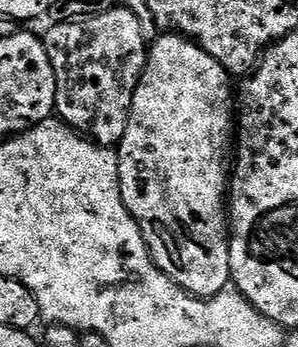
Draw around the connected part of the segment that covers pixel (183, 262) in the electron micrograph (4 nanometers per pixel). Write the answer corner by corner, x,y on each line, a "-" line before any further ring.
161,34
152,41
147,48
145,69
141,75
139,86
135,90
135,98
131,102
127,130
123,134
119,145
119,186
121,197
139,230
143,234
145,244
149,248
151,258
157,263
157,268
163,270
183,290
187,290
192,296
208,298
217,296
226,291
231,284
229,270
229,234
230,227
227,219
227,164
225,159
231,156
231,137
235,132
235,88
231,85
229,71
221,65
207,50
198,46
196,40
180,34

